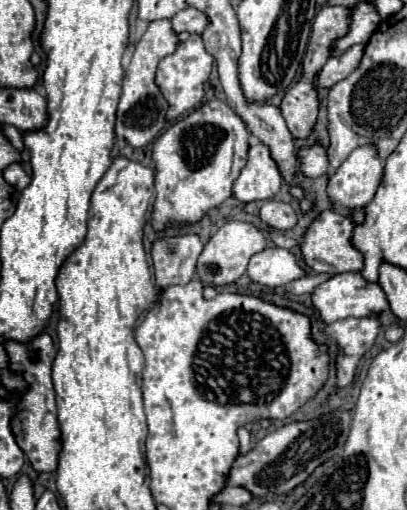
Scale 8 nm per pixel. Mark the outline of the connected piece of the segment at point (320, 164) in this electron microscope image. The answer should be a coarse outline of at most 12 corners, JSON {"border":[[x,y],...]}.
{"border":[[322,146],[298,150],[304,176],[316,178],[328,170]]}

